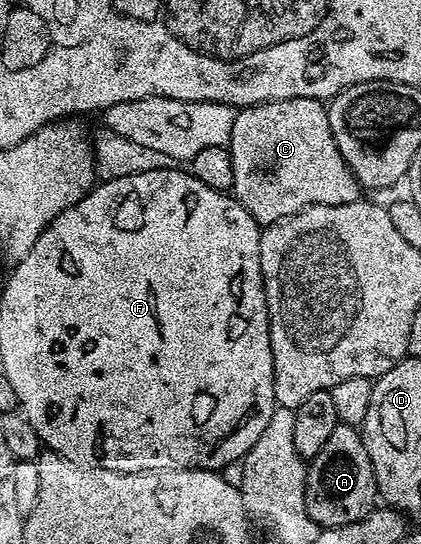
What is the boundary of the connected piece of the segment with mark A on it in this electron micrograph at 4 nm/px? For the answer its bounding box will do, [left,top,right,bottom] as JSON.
[305,424,378,528]

